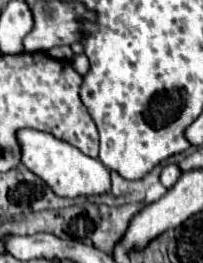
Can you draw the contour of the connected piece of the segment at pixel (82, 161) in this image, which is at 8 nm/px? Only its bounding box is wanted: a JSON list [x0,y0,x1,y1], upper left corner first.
[18,130,110,198]

